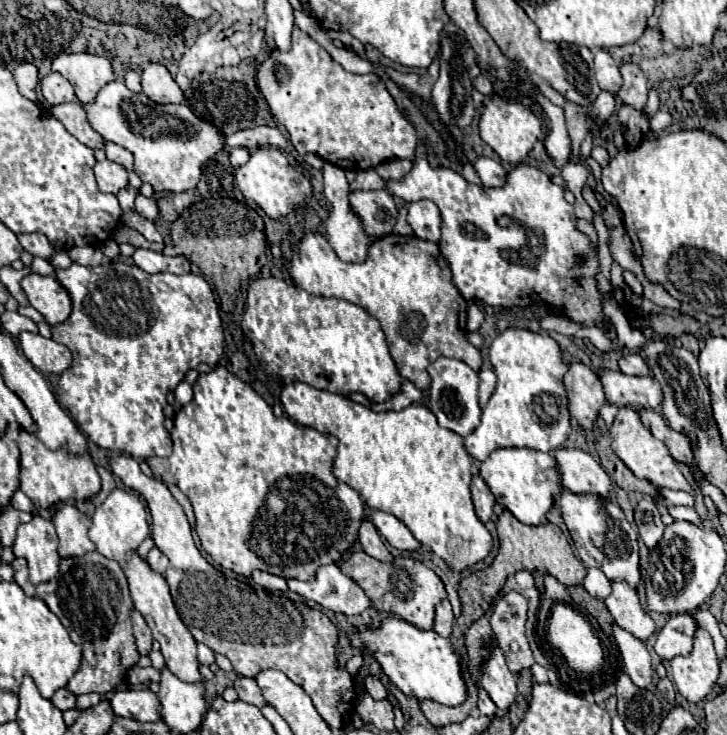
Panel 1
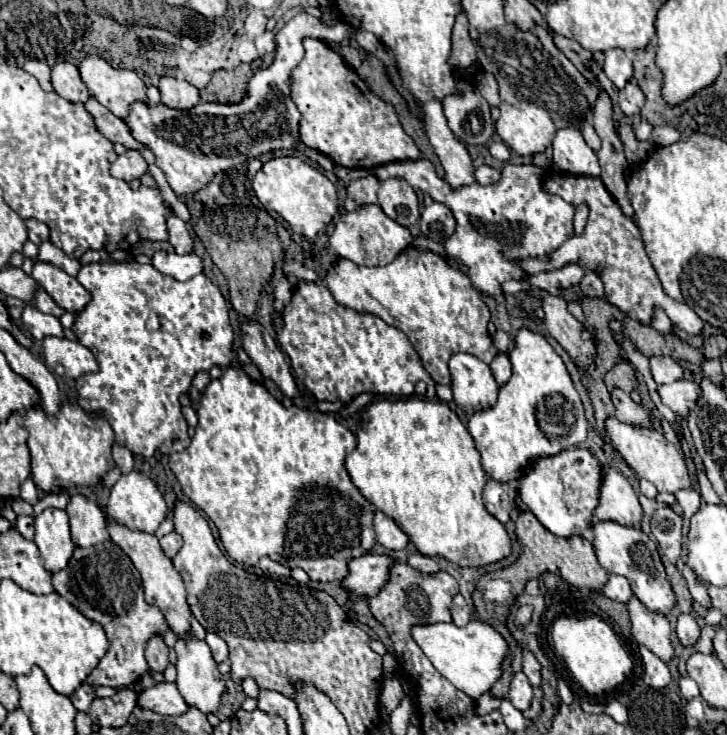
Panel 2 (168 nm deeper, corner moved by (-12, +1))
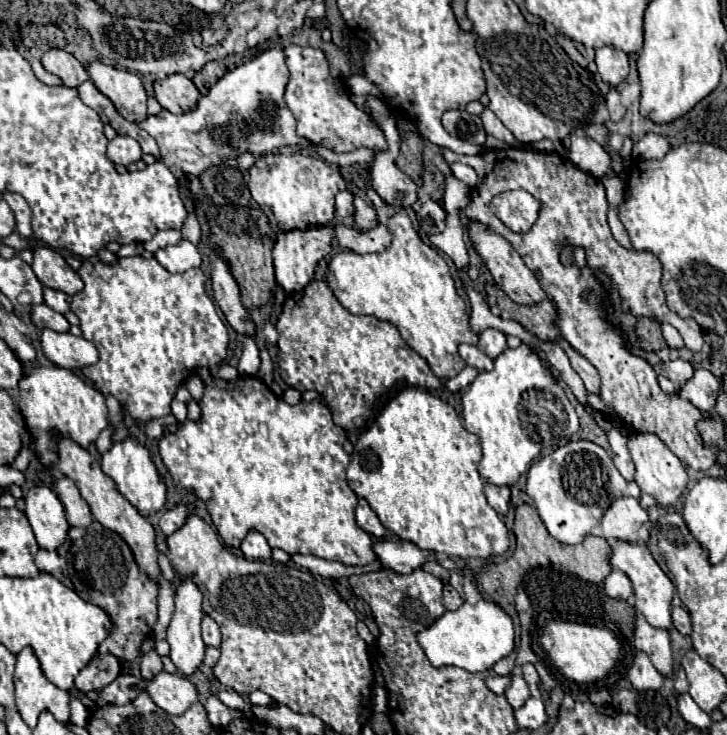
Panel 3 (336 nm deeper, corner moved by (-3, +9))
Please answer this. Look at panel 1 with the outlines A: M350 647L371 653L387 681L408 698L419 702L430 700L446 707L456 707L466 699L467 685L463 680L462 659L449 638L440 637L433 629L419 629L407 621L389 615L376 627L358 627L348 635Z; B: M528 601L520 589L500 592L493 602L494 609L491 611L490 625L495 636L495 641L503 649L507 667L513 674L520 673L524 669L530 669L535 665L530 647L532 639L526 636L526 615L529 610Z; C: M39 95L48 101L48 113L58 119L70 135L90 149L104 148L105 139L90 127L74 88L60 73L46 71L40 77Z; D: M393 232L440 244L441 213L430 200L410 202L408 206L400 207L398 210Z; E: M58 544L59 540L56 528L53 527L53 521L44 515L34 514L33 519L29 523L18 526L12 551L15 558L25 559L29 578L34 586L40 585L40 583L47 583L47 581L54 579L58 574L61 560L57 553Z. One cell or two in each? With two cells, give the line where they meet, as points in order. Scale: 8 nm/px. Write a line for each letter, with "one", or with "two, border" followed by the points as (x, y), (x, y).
A: one
B: one
C: two, border (78, 102), (61, 102), (48, 107)
D: two, border (407, 206), (406, 222), (415, 235)
E: one

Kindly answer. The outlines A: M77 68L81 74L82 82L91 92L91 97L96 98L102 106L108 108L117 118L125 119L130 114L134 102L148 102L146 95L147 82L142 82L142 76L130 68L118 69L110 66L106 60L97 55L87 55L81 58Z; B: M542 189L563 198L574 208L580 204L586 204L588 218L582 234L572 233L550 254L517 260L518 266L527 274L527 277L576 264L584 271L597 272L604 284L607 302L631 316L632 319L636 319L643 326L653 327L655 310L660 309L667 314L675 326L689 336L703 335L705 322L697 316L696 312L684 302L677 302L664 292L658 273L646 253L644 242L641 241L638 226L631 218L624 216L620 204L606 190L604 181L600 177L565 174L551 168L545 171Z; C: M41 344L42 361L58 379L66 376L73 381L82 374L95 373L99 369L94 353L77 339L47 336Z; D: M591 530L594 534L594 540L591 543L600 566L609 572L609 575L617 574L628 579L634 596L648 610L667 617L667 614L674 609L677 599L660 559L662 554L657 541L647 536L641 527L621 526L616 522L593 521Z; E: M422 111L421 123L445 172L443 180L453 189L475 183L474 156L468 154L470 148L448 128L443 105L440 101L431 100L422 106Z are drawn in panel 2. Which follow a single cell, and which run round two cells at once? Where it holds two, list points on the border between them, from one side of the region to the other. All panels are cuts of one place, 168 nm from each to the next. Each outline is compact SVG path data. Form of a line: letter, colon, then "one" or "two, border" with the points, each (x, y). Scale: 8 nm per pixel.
A: one
B: one
C: one
D: one
E: one

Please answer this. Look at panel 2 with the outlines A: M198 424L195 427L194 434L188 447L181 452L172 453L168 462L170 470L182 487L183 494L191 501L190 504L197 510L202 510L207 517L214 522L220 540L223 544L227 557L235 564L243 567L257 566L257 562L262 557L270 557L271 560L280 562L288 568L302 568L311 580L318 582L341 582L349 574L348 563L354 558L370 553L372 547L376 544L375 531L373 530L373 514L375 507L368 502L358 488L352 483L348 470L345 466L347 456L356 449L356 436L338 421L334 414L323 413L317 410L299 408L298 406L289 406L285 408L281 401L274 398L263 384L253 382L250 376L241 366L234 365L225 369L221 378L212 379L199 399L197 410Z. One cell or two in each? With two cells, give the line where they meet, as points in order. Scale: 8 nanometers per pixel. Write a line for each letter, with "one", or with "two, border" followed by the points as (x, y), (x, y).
A: one

